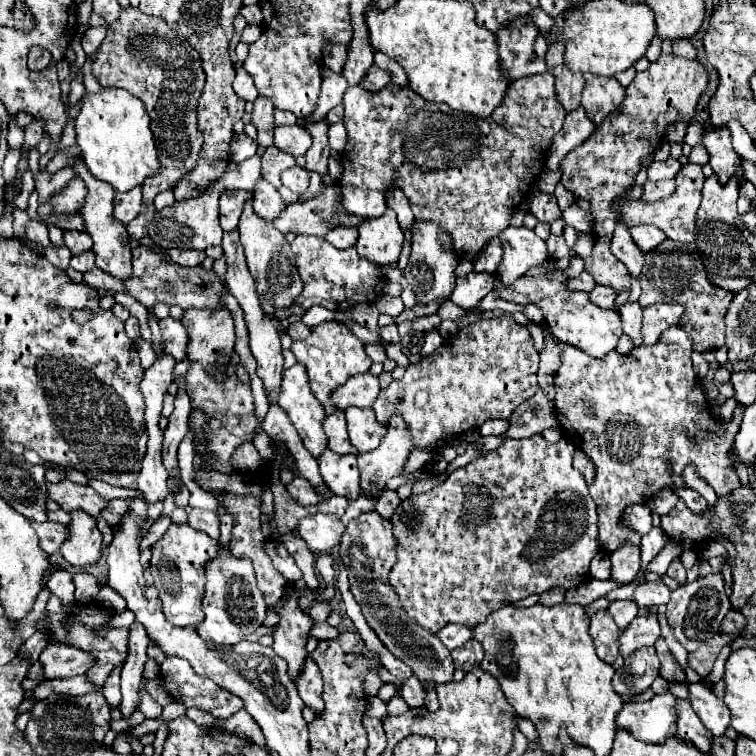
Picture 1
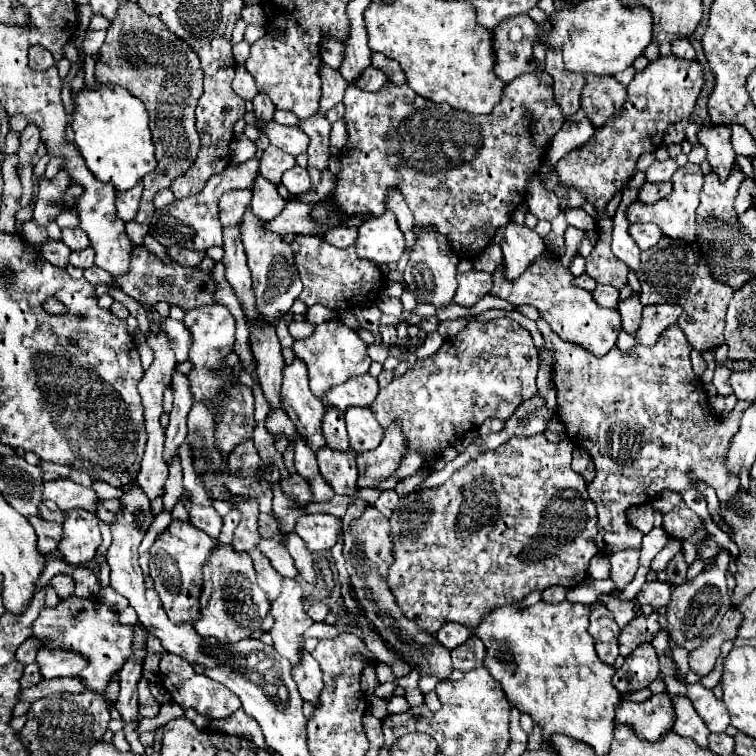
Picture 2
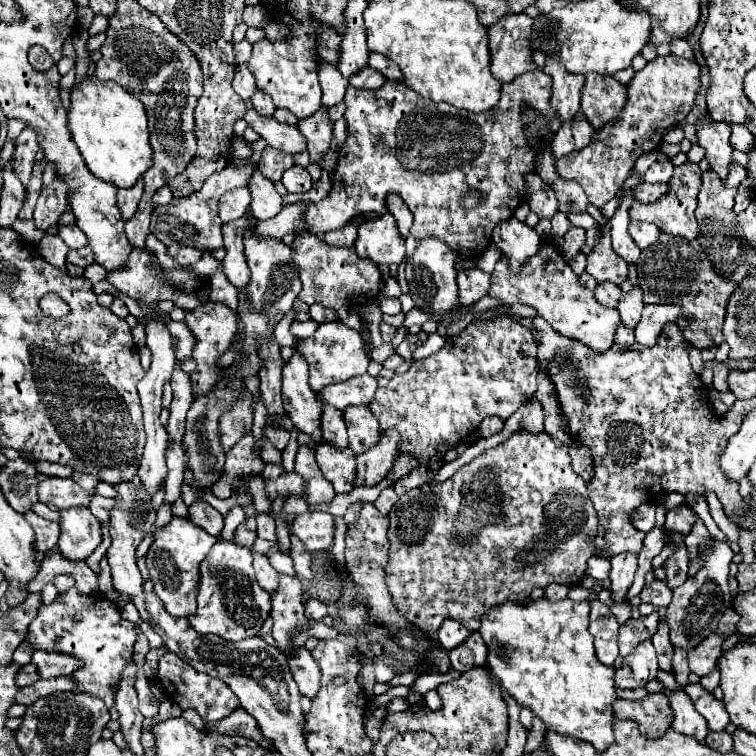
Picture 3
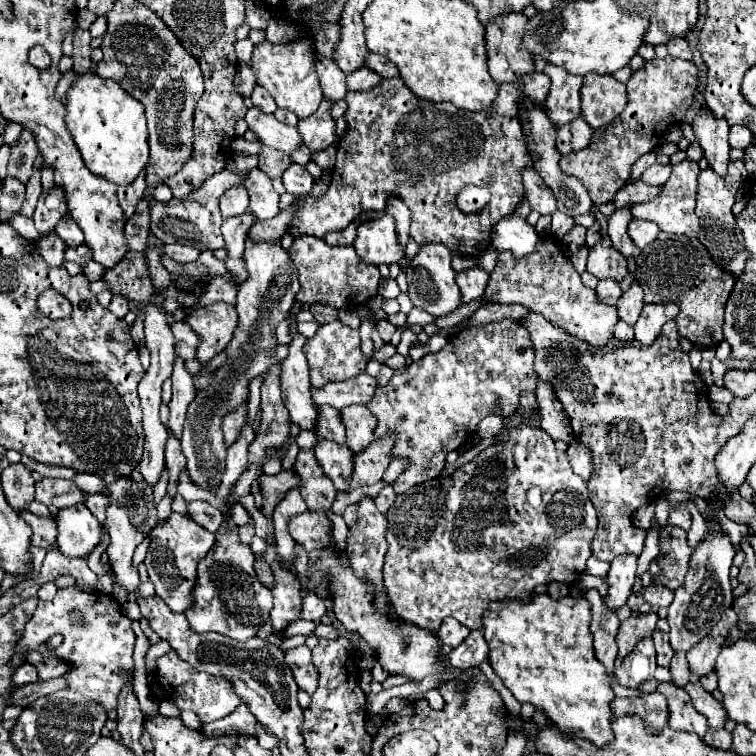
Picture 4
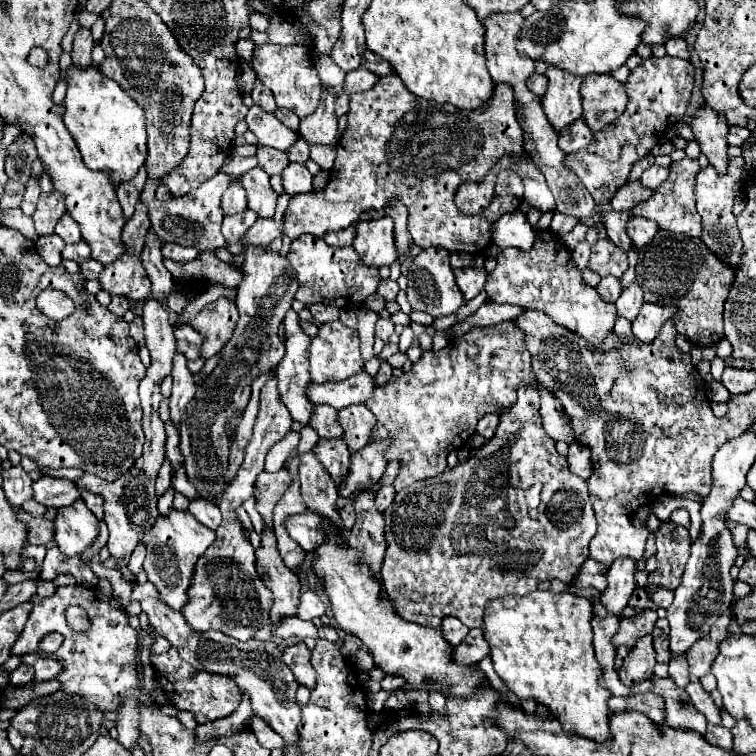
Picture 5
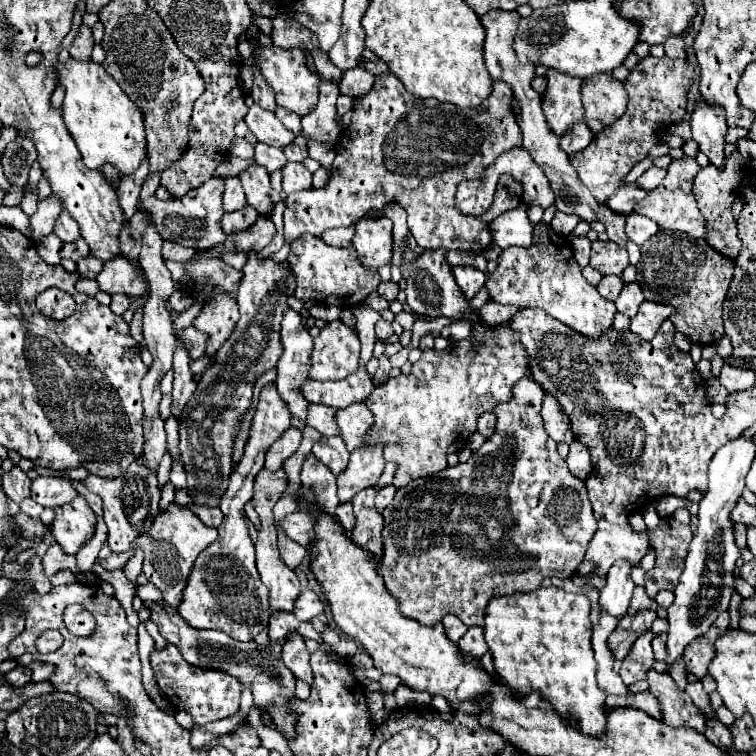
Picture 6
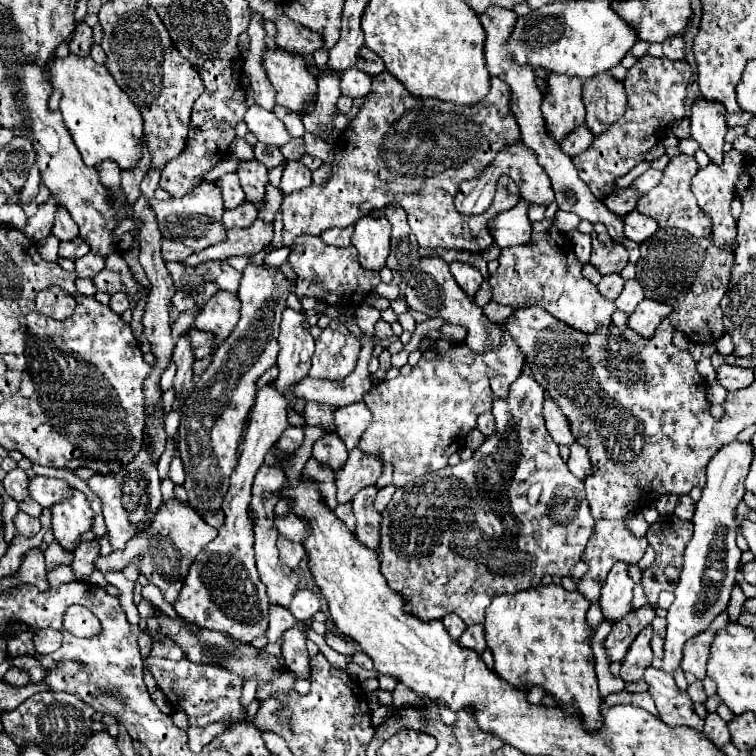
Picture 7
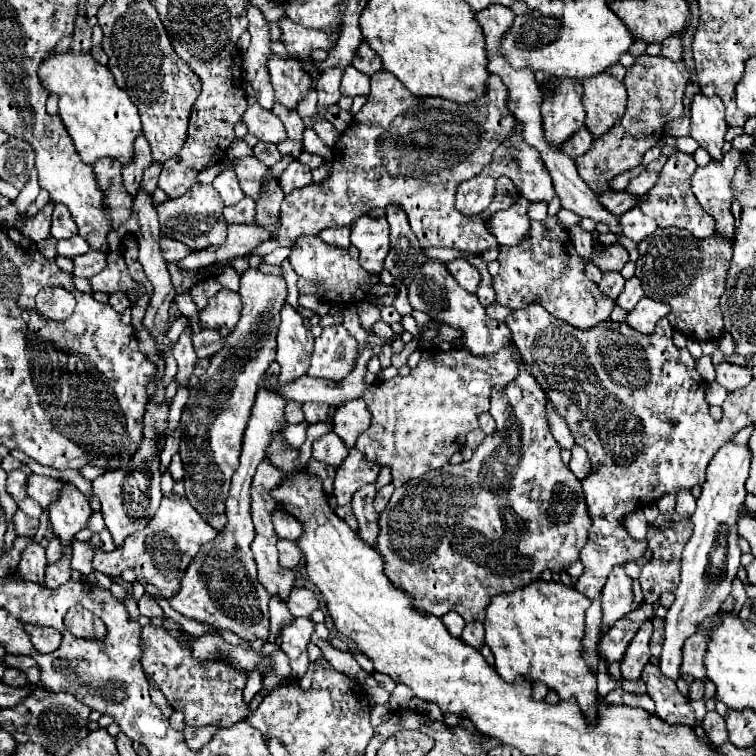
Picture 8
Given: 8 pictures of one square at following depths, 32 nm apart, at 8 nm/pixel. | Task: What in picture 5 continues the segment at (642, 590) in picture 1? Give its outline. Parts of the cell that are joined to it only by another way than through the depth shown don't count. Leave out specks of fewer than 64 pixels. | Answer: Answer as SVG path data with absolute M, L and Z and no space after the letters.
M658 588L658 590L650 596L650 600L652 600L656 606L660 606L660 608L668 608L668 606L672 604L672 592L670 592L670 590L664 590L664 588Z

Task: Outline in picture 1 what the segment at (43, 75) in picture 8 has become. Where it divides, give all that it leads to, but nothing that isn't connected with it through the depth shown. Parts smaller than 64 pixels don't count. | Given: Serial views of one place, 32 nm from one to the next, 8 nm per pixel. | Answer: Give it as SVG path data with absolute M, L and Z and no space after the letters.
M102 88L102 92L96 94L86 92L80 98L80 112L74 120L74 128L76 144L82 150L88 170L118 192L132 190L160 168L146 108L136 96L122 88Z

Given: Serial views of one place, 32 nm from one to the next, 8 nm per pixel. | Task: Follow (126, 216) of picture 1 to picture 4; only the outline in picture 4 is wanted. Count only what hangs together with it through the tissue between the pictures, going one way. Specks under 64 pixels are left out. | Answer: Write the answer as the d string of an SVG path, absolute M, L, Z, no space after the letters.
M140 172L140 176L138 176L132 184L128 184L128 186L124 186L124 188L118 188L118 202L120 202L122 210L124 210L124 218L126 218L126 220L134 214L136 202L142 198L144 190L146 190L144 172Z

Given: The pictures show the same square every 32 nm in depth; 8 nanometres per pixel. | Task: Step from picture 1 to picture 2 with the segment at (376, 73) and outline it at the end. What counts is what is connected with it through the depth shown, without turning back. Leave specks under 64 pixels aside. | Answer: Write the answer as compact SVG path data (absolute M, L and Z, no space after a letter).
M370 66L370 68L366 68L366 70L362 72L362 76L358 76L358 78L354 80L354 86L362 88L362 90L368 90L368 92L376 92L376 90L380 90L386 82L388 82L386 74L382 74L380 70L376 70L376 68Z

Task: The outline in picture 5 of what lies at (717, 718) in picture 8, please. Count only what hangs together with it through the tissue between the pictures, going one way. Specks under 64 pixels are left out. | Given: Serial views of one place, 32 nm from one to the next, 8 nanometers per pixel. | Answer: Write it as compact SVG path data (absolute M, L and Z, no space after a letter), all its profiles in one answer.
M708 724L708 730L704 734L704 738L724 750L732 750L732 732L720 724Z

